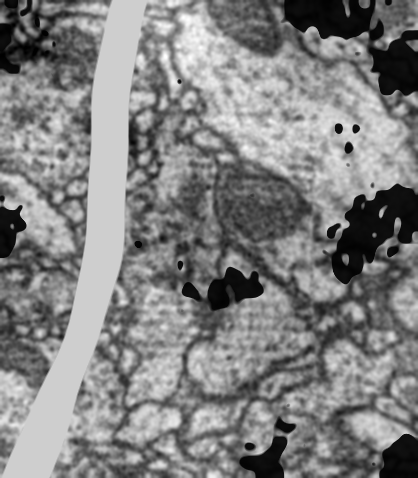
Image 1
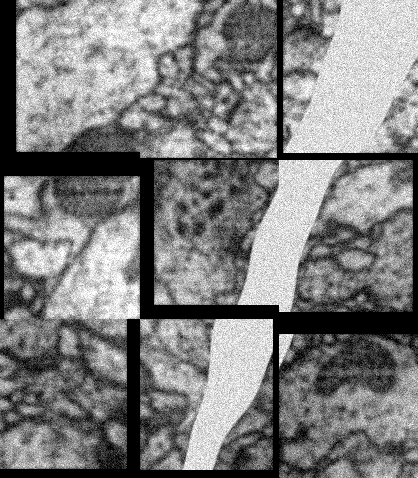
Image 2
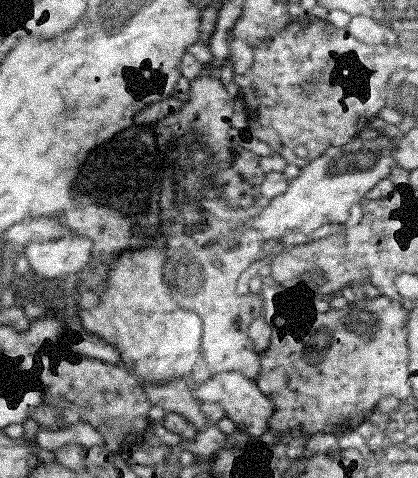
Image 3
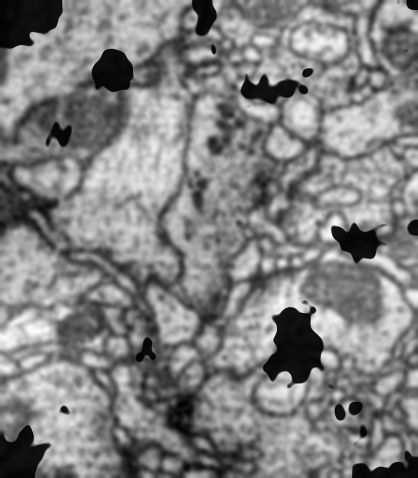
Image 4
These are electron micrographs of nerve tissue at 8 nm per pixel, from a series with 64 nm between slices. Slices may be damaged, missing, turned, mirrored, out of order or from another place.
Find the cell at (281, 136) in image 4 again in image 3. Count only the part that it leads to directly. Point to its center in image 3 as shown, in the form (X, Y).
(276, 183)

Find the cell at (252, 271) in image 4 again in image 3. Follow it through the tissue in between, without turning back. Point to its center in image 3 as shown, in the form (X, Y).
(260, 333)

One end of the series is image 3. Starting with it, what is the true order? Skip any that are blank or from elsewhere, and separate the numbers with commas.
3, 1, 2, 4

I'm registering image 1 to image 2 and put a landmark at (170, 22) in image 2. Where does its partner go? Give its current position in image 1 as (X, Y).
(190, 56)

